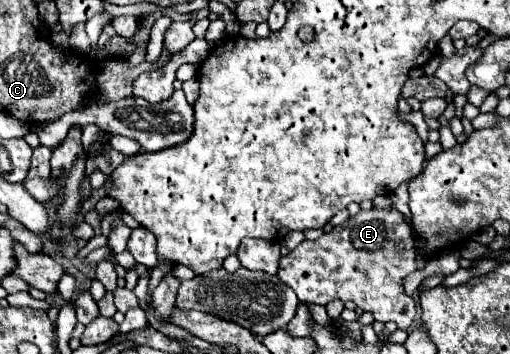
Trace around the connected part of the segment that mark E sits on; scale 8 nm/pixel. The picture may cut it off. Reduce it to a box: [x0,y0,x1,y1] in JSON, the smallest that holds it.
[277,208,417,328]

